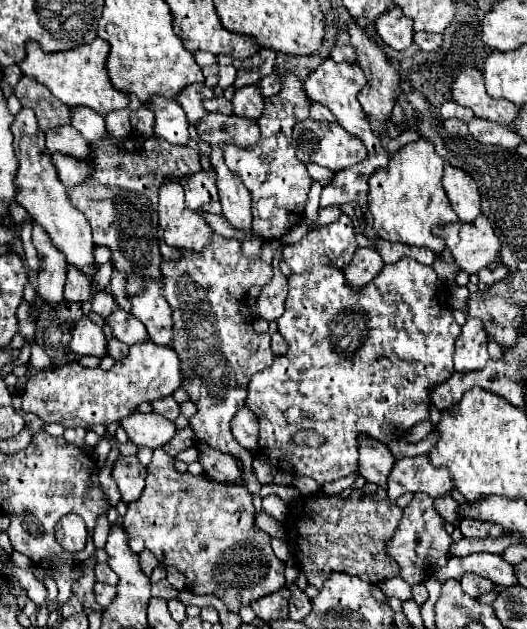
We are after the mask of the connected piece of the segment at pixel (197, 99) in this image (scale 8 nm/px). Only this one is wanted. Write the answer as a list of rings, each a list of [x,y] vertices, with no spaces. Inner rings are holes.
[[[192,84],[185,87],[185,91],[181,91],[181,95],[177,95],[177,101],[181,103],[181,107],[187,113],[189,123],[197,123],[201,117],[207,115],[205,107],[203,107],[203,99],[212,99],[214,92],[212,87],[201,84]]]

